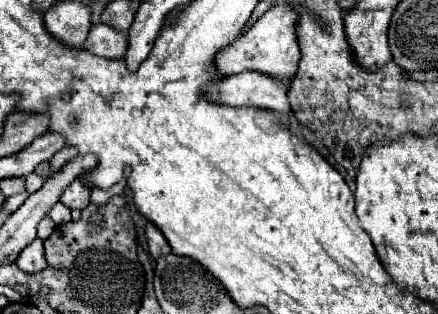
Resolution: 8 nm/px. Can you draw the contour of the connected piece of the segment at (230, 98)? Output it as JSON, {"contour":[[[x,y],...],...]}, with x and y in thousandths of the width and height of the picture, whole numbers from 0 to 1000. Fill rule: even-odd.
{"contour":[[[557,226],[475,277],[475,315],[493,328],[534,341],[594,341],[635,360],[662,360],[653,296],[658,271],[584,226]]]}

